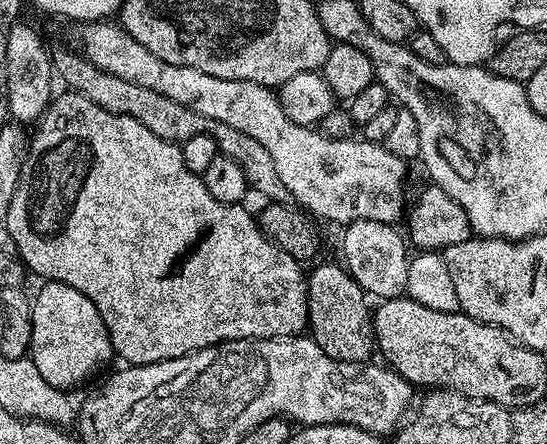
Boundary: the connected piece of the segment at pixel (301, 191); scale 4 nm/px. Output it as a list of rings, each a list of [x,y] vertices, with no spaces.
[[[113,20],[91,21],[85,29],[84,56],[100,67],[100,71],[128,79],[128,83],[136,83],[136,87],[148,87],[148,91],[168,95],[168,99],[184,103],[184,107],[208,119],[228,123],[228,127],[252,135],[274,160],[276,175],[280,175],[280,183],[284,183],[287,194],[295,197],[299,201],[295,202],[307,214],[326,221],[339,221],[342,227],[354,220],[378,220],[388,225],[398,223],[401,217],[403,220],[408,205],[407,162],[388,152],[385,144],[365,139],[332,139],[317,128],[292,123],[279,94],[271,86],[216,79],[216,75],[204,75],[204,71],[192,67],[164,63],[156,59],[148,47],[140,47],[140,43]]]

